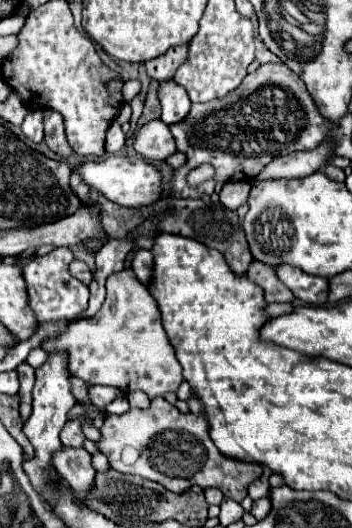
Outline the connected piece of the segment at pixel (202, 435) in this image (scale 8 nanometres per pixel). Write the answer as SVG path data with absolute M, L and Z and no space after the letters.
M155 397L149 409L129 409L123 415L109 415L101 427L97 445L109 457L115 471L157 481L175 493L183 493L193 485L201 489L217 487L225 497L241 501L247 497L249 483L261 477L259 463L227 457L215 447L205 417L181 413L165 397Z

